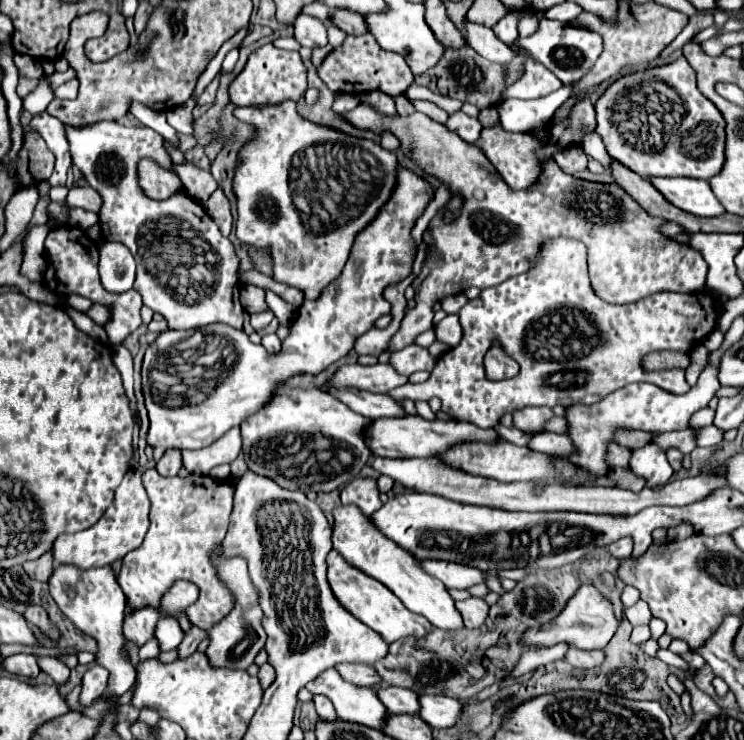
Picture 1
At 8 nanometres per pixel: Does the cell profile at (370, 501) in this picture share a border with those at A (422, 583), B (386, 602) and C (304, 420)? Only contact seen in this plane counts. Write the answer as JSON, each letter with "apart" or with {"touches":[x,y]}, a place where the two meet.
{"A":{"touches":[357,506]},"B":"apart","C":{"touches":[349,480]}}

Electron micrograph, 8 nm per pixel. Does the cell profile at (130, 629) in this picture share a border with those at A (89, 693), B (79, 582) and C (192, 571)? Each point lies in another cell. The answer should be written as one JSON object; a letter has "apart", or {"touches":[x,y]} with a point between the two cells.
{"A":"apart","B":{"touches":[122,630]},"C":{"touches":[144,608]}}

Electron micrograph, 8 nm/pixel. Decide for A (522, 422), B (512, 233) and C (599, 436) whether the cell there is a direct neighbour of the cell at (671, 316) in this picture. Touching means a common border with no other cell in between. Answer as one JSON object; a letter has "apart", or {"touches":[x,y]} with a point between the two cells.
{"A":{"touches":[533,406]},"B":{"touches":[589,275]},"C":{"touches":[627,385]}}

